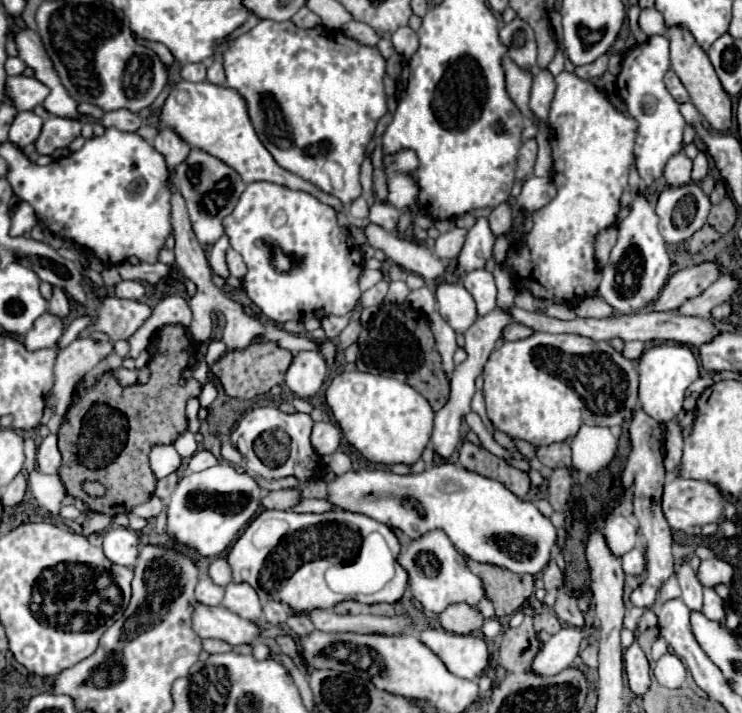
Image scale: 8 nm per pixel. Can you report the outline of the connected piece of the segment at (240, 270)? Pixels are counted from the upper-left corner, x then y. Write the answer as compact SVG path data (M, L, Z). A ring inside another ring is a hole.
M233 249L227 251L227 265L229 265L229 271L233 277L237 279L243 279L245 273L247 273L247 265L243 263L243 259L239 257L239 253L235 253Z

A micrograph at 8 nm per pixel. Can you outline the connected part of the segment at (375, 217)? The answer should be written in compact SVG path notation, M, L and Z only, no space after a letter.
M375 201L371 205L371 211L369 211L369 221L381 225L387 231L395 231L397 229L399 217L401 217L401 211L395 209L393 205L383 203L383 201Z

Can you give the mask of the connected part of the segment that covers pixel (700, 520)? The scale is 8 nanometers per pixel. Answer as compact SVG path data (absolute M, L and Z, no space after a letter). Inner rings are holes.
M675 477L665 483L665 493L663 493L663 513L669 521L669 525L677 531L687 531L689 527L695 525L709 525L717 523L719 517L725 513L725 497L723 491L711 483L711 481L695 481L695 479L681 479Z

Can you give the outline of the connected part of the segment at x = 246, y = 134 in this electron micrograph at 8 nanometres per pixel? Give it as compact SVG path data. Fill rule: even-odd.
M181 81L171 95L167 97L163 109L161 109L161 123L171 127L175 133L179 133L181 139L185 139L191 147L199 147L207 153L211 153L213 157L221 159L223 163L227 163L229 167L233 167L241 179L245 183L251 181L271 181L289 189L299 189L305 193L311 193L313 197L319 197L319 201L323 201L325 205L331 205L335 211L341 211L343 205L337 197L317 189L313 183L301 179L299 175L283 169L277 165L277 161L271 157L271 153L267 153L265 145L259 141L251 119L247 117L247 101L243 101L243 97L239 97L239 91L231 89L231 87L221 87L209 81L201 81L201 83L189 83L189 81ZM185 91L189 95L189 103L181 105L177 101L177 93Z

